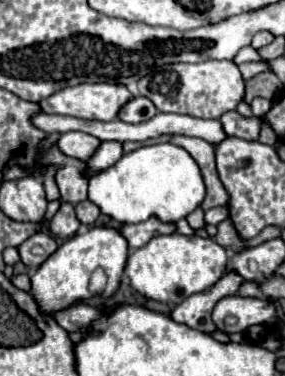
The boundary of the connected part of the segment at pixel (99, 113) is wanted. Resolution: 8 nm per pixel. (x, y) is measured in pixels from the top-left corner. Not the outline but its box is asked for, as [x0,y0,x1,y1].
[39,83,133,121]

